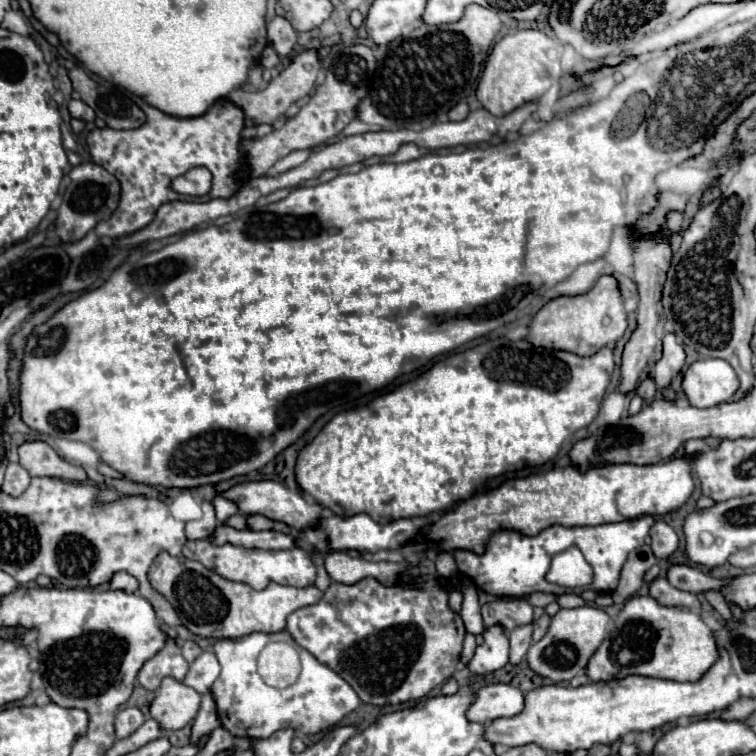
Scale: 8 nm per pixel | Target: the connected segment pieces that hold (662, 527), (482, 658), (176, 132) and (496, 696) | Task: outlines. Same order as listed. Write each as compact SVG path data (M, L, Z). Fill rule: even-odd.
M662 520L654 522L654 526L650 530L650 536L652 536L652 550L654 550L656 558L668 558L670 554L676 552L678 544L680 544L674 528L668 526Z
M500 626L486 628L484 644L476 648L468 668L476 674L490 674L508 664L508 638Z
M220 100L212 106L212 110L208 110L204 116L198 118L174 118L152 106L146 106L144 112L146 112L146 122L136 130L96 128L86 138L92 160L108 168L108 172L112 172L120 182L120 202L116 212L110 216L110 220L102 220L94 228L94 232L100 238L104 236L118 238L148 226L156 216L158 206L162 206L164 202L202 200L202 198L182 196L170 190L172 178L184 174L190 168L204 166L214 176L212 190L204 196L204 200L230 198L240 186L236 170L240 168L240 156L242 156L240 132L244 128L244 112L238 106Z
M492 684L478 690L476 704L468 710L470 720L490 724L496 718L510 718L524 710L524 692L510 684Z

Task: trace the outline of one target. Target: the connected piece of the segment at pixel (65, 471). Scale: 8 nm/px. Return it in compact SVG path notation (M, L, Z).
M24 442L18 446L18 462L28 470L30 476L50 476L64 480L86 480L86 472L82 466L70 464L60 458L52 446L46 442Z

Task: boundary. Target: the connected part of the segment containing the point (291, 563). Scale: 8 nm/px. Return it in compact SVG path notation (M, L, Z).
M194 540L194 542L186 542L182 554L188 560L198 560L202 562L206 568L214 570L216 574L224 576L226 580L232 582L244 582L250 584L256 590L264 590L270 582L276 584L290 584L296 588L306 588L312 586L316 580L316 566L312 562L312 556L302 550L302 548L290 548L290 550L246 550L246 548L236 548L232 544L224 544L224 546L214 546L210 540Z

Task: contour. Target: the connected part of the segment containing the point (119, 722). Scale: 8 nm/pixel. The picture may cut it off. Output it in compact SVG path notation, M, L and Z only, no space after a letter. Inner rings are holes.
M122 708L116 714L116 738L126 738L144 724L144 714L138 708Z

